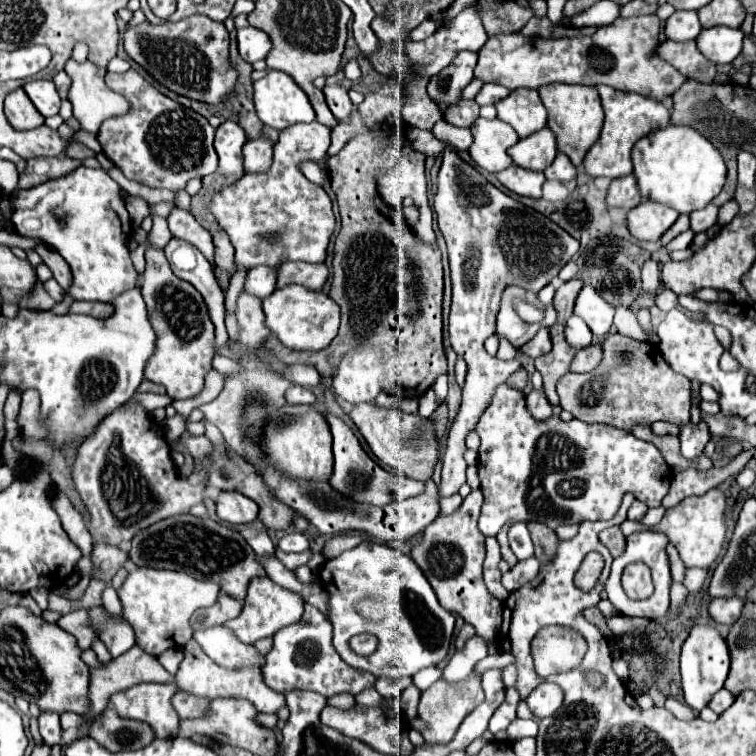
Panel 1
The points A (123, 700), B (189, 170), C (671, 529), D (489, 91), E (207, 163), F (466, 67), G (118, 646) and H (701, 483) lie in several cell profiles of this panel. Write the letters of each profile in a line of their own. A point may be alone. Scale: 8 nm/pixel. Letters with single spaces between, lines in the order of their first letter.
A
B E
C
D
F
G
H

